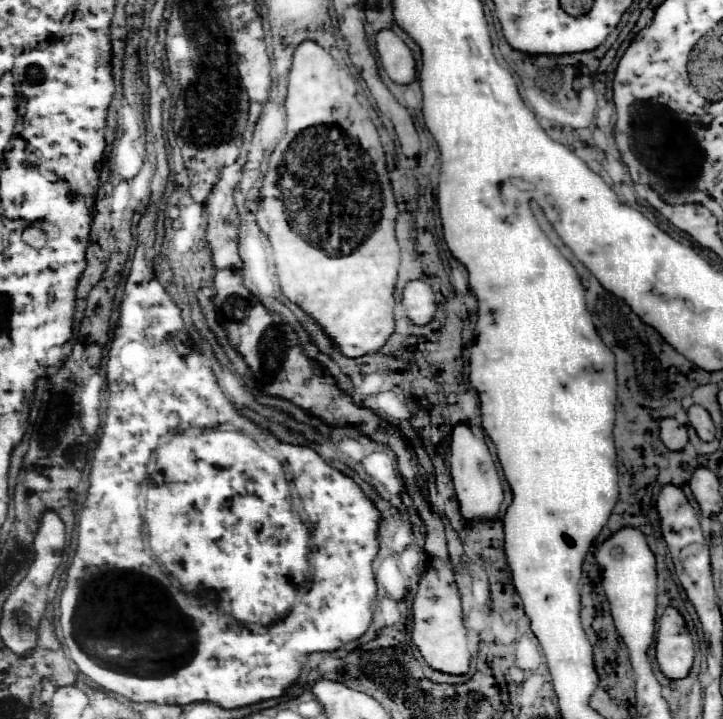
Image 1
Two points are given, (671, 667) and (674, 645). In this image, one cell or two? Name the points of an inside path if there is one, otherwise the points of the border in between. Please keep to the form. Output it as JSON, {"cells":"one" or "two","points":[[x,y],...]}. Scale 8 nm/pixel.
{"cells":"one","points":[[667,655]]}

